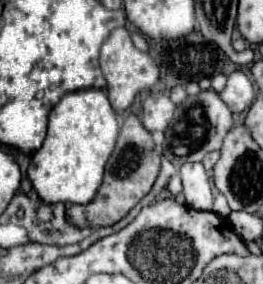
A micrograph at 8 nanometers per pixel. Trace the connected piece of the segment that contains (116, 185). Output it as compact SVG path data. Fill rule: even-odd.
M132 112L126 114L118 140L116 140L116 148L106 164L106 174L98 190L98 196L90 204L68 206L66 220L78 228L116 224L152 190L158 172L160 172L160 154L154 148L150 132L142 126L142 122Z

